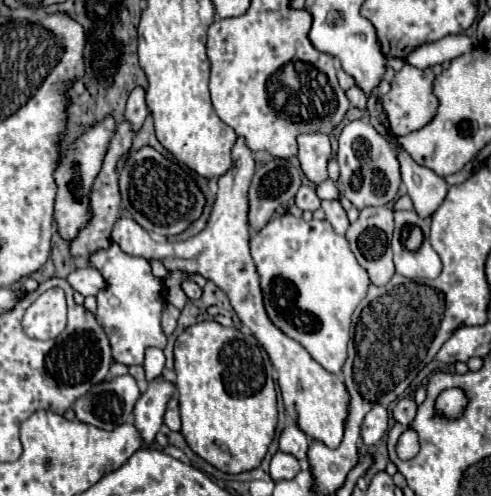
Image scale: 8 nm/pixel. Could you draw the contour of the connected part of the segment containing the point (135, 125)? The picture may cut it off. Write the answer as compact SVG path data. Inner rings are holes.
M136 87L126 103L126 111L124 111L124 119L130 123L132 131L140 131L140 127L144 125L144 119L148 115L148 107L144 103L144 89Z

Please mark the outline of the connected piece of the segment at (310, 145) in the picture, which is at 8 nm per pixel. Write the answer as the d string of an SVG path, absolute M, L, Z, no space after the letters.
M322 133L300 135L298 147L300 147L298 159L300 159L300 167L302 167L304 175L316 185L326 181L328 179L326 165L330 161L330 139L328 139L328 135L322 135Z

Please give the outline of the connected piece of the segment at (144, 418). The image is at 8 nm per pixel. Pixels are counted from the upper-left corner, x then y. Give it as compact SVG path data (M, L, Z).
M156 377L148 383L148 389L140 395L134 405L134 425L140 429L140 435L146 443L154 441L154 435L160 431L164 421L166 405L174 393L174 383L164 377Z

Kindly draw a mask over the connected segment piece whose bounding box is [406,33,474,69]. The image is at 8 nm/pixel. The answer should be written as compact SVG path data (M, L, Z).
M448 35L442 37L440 41L432 41L428 45L422 45L420 49L416 49L416 53L410 53L406 57L406 61L414 67L426 69L444 61L452 61L468 51L474 49L474 39L470 39L468 35Z

